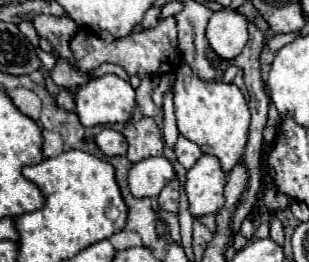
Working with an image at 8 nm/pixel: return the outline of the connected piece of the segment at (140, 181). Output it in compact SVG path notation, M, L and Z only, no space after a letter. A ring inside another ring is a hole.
M157 156L157 158L147 158L133 164L127 182L133 196L155 198L173 176L175 176L175 170L171 162L165 156Z

